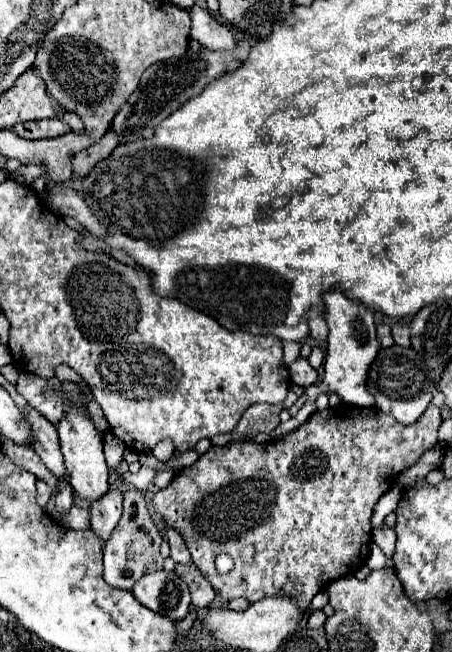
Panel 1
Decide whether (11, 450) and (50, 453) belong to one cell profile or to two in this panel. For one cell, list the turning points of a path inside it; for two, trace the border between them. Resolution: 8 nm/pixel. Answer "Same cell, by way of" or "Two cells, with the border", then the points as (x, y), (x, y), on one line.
Two cells, with the border (32, 447), (34, 452), (41, 458), (41, 461), (46, 464), (46, 468), (59, 481)

